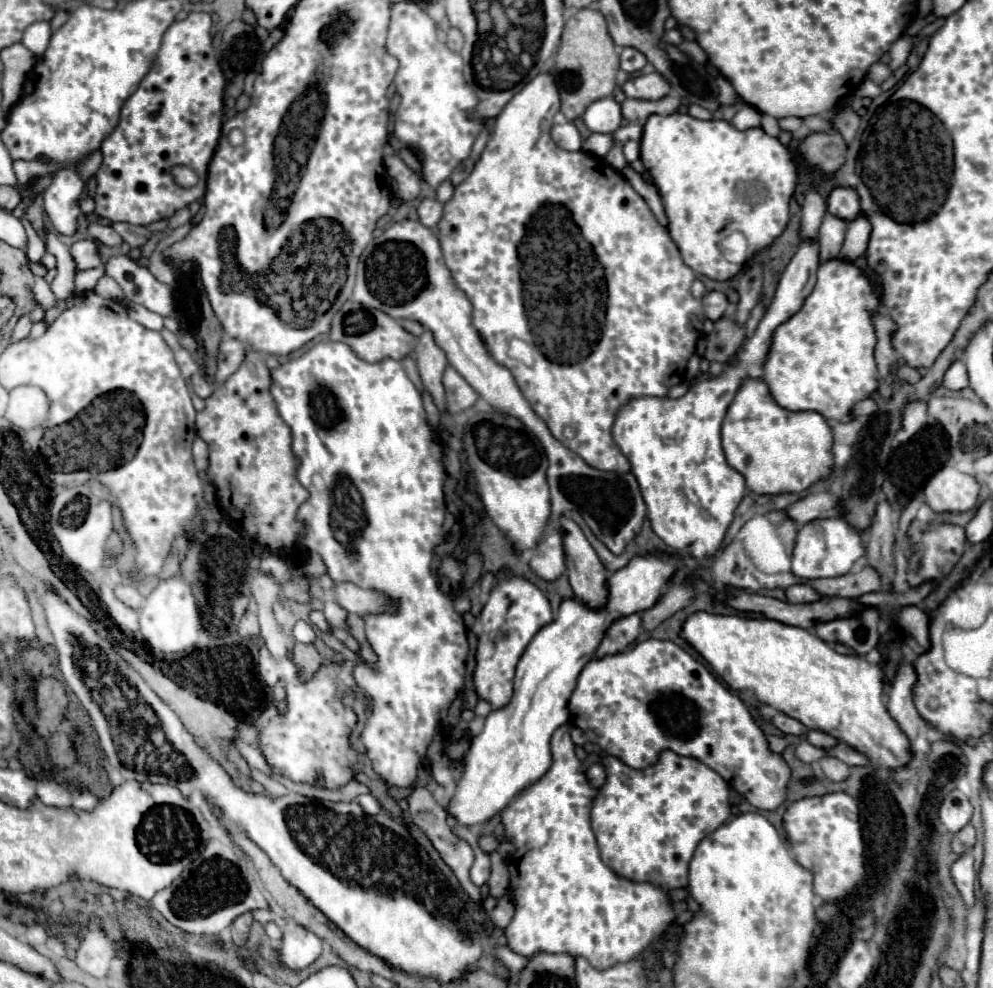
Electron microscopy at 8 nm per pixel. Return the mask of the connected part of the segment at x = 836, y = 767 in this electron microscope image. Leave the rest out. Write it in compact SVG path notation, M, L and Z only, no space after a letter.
M823 757L819 767L821 767L821 773L829 781L845 781L849 777L849 765L845 765L843 761L839 761L835 757Z

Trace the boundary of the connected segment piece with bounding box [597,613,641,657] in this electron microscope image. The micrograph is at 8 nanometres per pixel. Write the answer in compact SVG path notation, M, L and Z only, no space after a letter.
M631 613L631 615L619 617L607 629L607 633L597 649L597 655L603 657L603 655L625 651L637 639L639 631L641 631L641 613Z

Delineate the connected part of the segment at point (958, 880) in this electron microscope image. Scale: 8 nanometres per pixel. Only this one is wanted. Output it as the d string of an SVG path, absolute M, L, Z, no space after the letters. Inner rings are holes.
M961 855L959 861L953 863L951 867L953 873L953 881L965 901L965 905L971 909L975 907L975 881L977 881L977 873L973 869L973 857L971 855Z

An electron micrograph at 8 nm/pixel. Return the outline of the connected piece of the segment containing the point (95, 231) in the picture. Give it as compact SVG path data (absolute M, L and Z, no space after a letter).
M89 223L87 225L87 231L93 239L97 239L99 243L103 245L109 245L109 247L115 247L115 245L121 245L121 237L107 225L99 225L99 223Z

